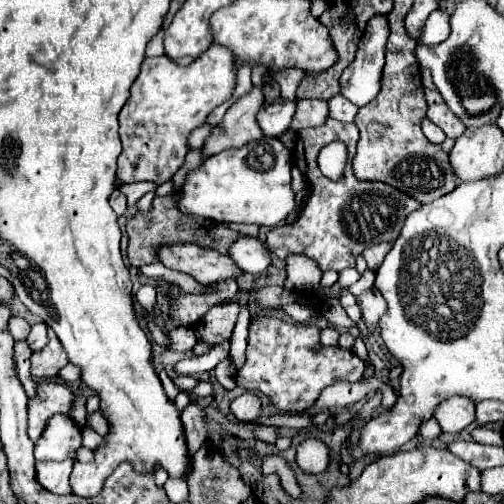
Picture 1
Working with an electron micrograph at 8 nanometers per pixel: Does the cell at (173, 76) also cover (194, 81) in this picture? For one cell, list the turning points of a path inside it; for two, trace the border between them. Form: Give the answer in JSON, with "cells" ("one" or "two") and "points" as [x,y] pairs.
{"cells":"one","points":[[181,84]]}

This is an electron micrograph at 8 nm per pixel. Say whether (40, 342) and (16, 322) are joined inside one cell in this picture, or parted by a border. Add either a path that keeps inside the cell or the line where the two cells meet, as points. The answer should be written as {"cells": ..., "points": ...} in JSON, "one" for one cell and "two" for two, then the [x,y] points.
{"cells":"two","points":[[26,341],[26,338],[30,333],[31,322]]}

